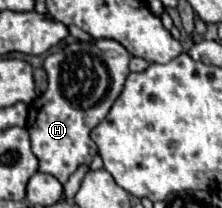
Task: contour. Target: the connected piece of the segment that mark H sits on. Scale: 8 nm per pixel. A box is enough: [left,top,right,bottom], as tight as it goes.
[28,40,130,184]

